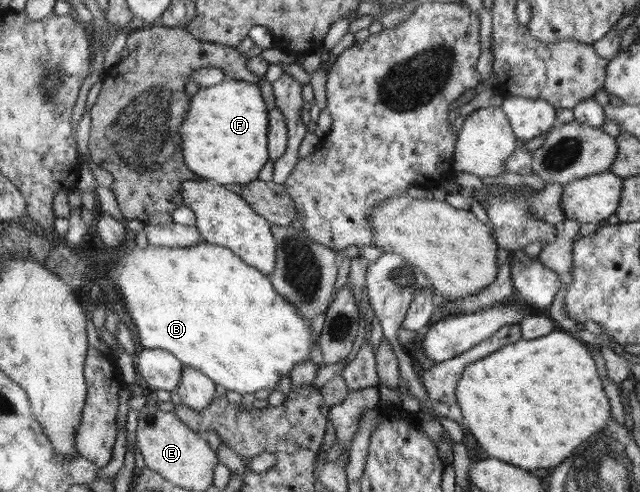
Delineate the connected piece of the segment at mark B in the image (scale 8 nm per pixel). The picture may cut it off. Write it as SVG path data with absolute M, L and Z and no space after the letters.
M130 239L107 267L109 279L122 294L128 315L138 327L142 347L169 351L183 365L198 369L228 391L240 395L262 389L274 391L278 381L288 377L298 363L310 361L310 351L319 345L319 336L312 334L310 322L278 294L268 275L221 245L200 241L192 247L172 248L148 243L148 247L140 249Z

